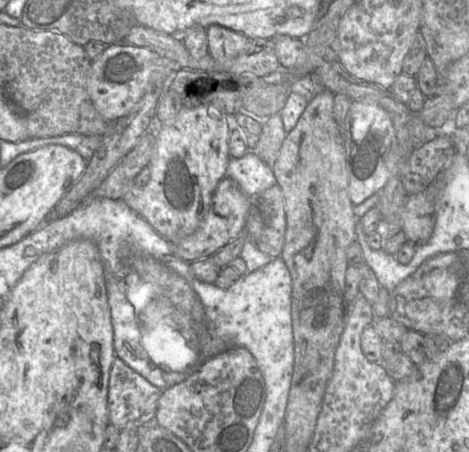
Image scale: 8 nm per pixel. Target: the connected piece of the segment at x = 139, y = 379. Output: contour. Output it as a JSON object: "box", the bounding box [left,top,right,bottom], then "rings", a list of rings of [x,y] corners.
{"box":[107,356,162,431],"rings":[[[115,356],[110,370],[107,393],[109,423],[120,431],[138,429],[141,426],[154,423],[158,401],[162,392],[162,390],[131,369],[122,359]]]}

